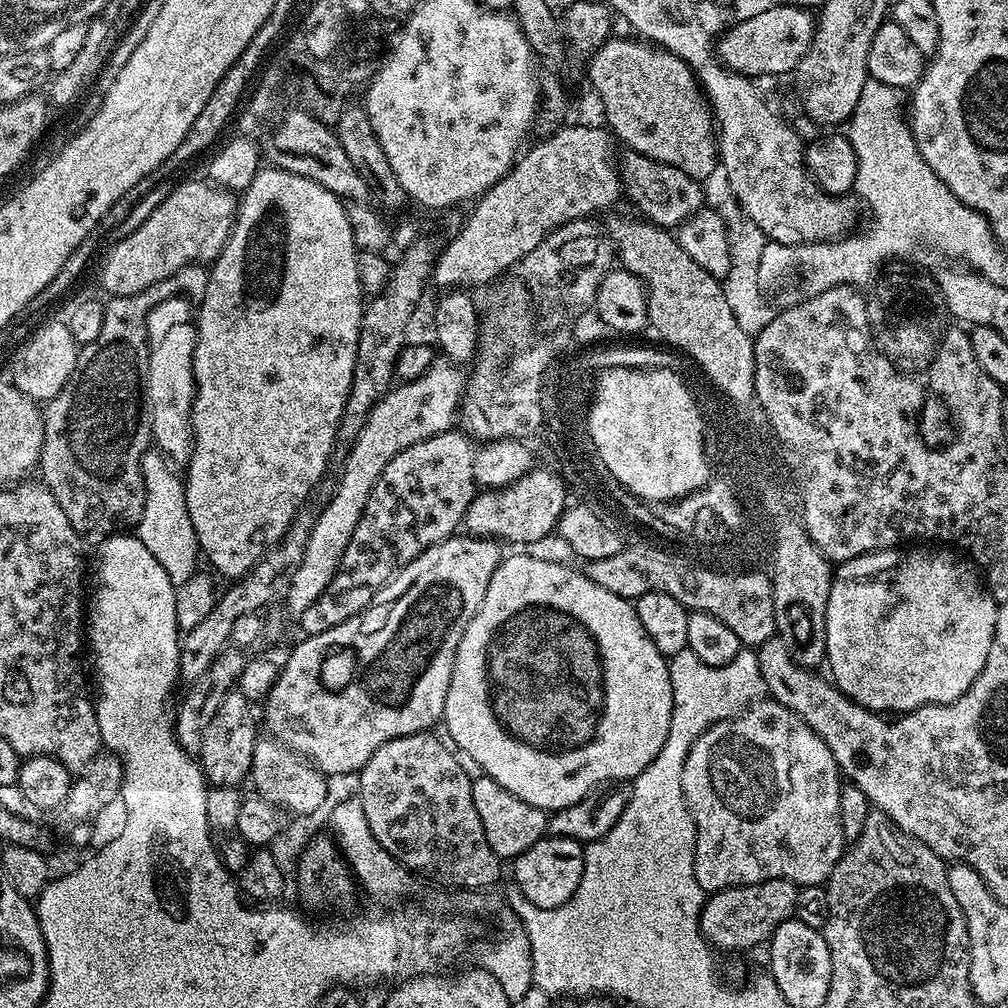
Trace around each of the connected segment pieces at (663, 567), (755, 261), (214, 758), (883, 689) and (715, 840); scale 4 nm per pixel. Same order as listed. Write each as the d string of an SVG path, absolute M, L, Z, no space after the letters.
M628 546L621 547L618 554L610 554L610 558L587 561L582 571L590 578L590 582L602 586L602 590L610 590L610 594L618 594L624 600L634 602L647 592L670 594L670 598L678 598L684 608L705 612L718 618L718 622L726 622L726 626L738 634L744 646L759 646L777 635L772 577L767 571L715 572L712 568L691 564L686 557L675 556L664 548Z
M727 186L720 188L704 188L705 205L716 211L728 227L728 243L731 250L731 266L723 279L723 293L726 295L726 302L742 327L750 337L755 337L766 326L770 324L775 316L775 311L765 302L764 293L758 286L758 265L762 260L762 252L768 243L767 237L762 230L754 226L739 209L739 204L733 198L733 192Z
M239 690L229 692L222 706L218 706L218 714L214 714L214 722L210 722L210 727L206 729L206 739L198 754L198 763L209 785L234 788L249 779L254 762L254 746L258 739L258 716L252 713L252 708L253 701L246 699Z
M912 546L909 548L912 548L909 552L900 552L904 550L897 550L896 548L884 548L881 552L868 552L864 556L859 556L853 560L843 561L843 563L835 569L832 577L832 585L830 586L830 598L826 602L826 654L828 655L826 668L830 673L830 679L837 688L842 690L842 694L849 696L858 706L869 708L871 712L879 712L881 714L903 714L905 712L912 712L915 708L921 708L927 704L949 704L950 702L954 702L962 694L966 694L966 690L970 690L974 678L978 678L978 674L982 674L982 666L986 666L986 654L990 654L990 642L994 638L994 622L996 621L998 602L988 593L987 587L982 583L977 569L973 567L963 555L957 554L955 551L949 550L944 546L937 547L937 552L932 549L935 548L932 546Z
M761 698L755 704L744 709L738 716L724 720L721 724L711 724L692 744L690 754L686 758L686 766L682 770L682 794L688 803L692 821L696 827L696 853L694 854L694 878L698 878L698 886L702 886L705 894L720 892L724 888L737 888L743 884L757 884L767 880L789 880L797 886L809 884L823 885L846 851L846 841L842 822L838 814L838 800L842 773L834 762L834 754L830 754L830 746L794 714L794 710L786 710L786 706L771 698Z

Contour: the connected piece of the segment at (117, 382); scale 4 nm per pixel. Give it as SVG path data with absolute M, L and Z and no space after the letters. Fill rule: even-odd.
M204 266L183 268L162 282L154 282L154 286L146 286L138 294L111 297L104 305L106 318L102 321L102 334L80 348L70 382L43 405L44 449L38 472L44 475L43 483L55 494L76 532L85 531L88 512L98 515L100 510L96 505L104 506L107 502L104 512L112 530L127 529L124 528L127 524L134 526L142 518L143 491L124 491L132 475L139 473L144 453L152 444L152 427L144 402L148 315L156 304L166 302L171 296L186 294L189 301L200 301L206 294L208 274L209 269ZM103 488L105 497L100 496Z

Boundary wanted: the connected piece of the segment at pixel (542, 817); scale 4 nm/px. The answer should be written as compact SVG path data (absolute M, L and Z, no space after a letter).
M477 775L472 782L472 793L474 810L478 810L486 842L490 842L490 850L494 850L494 854L500 857L501 861L515 860L547 833L549 813L542 811L538 806L530 806L530 802L522 802L522 798L518 798L518 794L510 794L506 786L498 786L494 778Z

